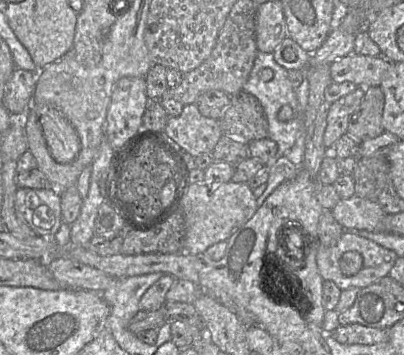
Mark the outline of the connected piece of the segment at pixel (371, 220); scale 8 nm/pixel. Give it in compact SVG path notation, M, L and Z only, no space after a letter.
M354 195L341 198L331 209L334 218L345 229L385 231L383 219L387 215L379 204Z

